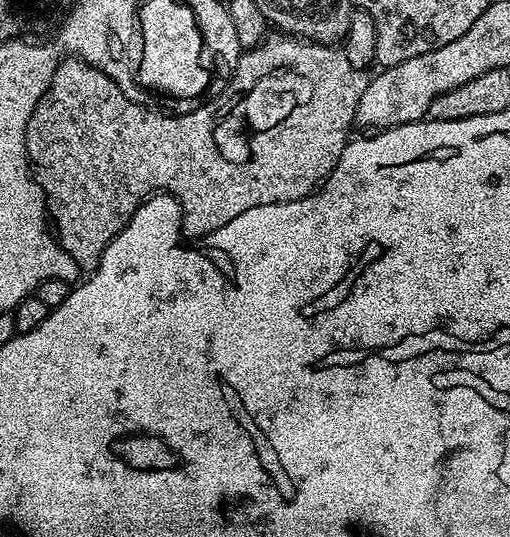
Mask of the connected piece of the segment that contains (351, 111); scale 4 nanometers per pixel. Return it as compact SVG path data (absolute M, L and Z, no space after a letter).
M269 33L258 47L250 47L242 54L231 78L222 86L226 87L210 103L205 103L202 107L187 112L186 115L160 115L159 112L152 111L154 109L152 106L131 101L127 93L119 89L119 85L110 75L95 69L84 59L62 58L51 77L51 85L35 105L35 113L31 113L31 121L27 121L25 134L29 166L34 179L37 180L45 195L47 215L55 228L57 242L61 244L64 251L71 253L71 257L75 257L77 266L82 272L92 273L99 265L107 245L111 245L111 241L124 229L127 221L131 221L137 208L154 193L164 193L175 200L176 206L177 203L181 206L181 211L185 214L185 231L189 235L197 235L196 237L207 236L215 229L227 225L227 221L235 221L235 217L239 217L239 213L247 213L247 209L255 209L259 205L290 203L296 199L306 199L328 179L339 157L345 151L345 145L351 138L349 130L357 123L357 110L359 101L363 97L363 89L367 89L369 84L370 76L365 74L362 68L351 65L351 61L347 61L345 52L340 46L310 43L308 39L284 33Z

